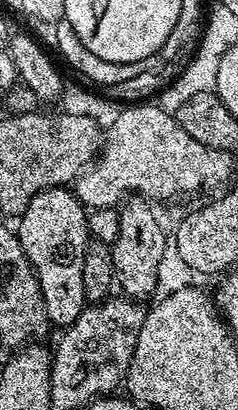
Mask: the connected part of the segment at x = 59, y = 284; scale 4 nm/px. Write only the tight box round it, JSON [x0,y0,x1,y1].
[17,187,89,329]

